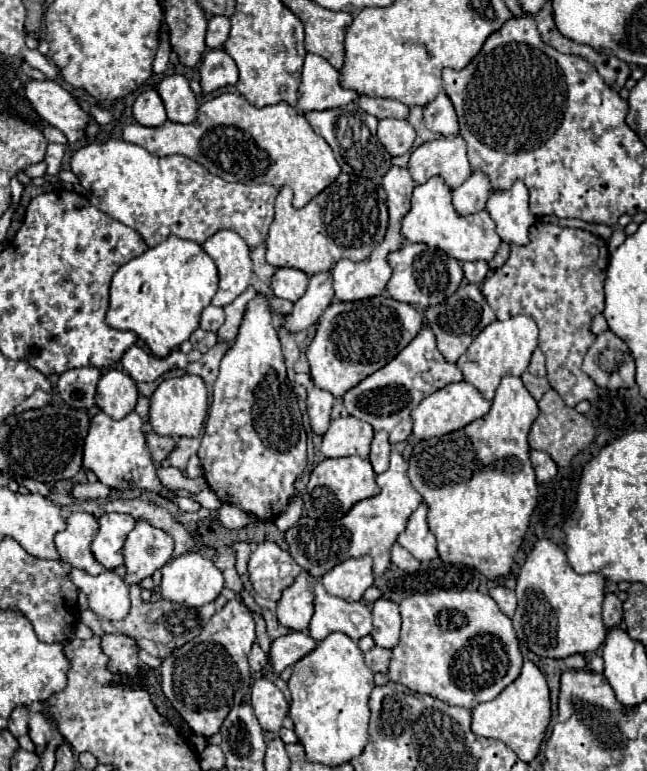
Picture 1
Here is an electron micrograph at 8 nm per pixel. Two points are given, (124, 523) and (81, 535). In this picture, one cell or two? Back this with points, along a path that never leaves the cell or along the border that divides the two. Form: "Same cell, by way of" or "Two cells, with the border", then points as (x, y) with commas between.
Two cells, with the border (96, 515), (98, 530), (95, 536), (93, 536), (90, 549), (92, 550), (95, 560), (97, 560), (99, 564), (102, 564), (106, 568), (106, 571)

